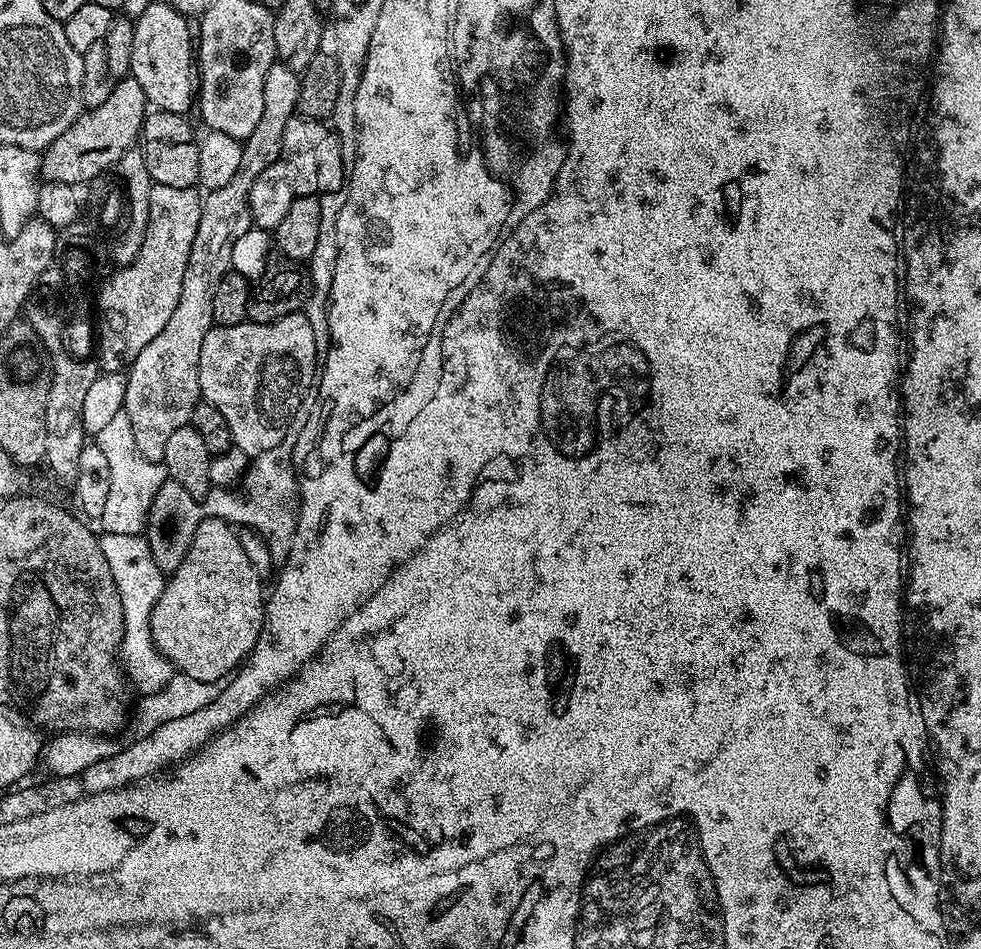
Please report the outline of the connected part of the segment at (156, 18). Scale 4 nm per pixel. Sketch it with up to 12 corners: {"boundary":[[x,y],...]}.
{"boundary":[[153,2],[134,20],[130,76],[162,112],[191,113],[189,17]]}

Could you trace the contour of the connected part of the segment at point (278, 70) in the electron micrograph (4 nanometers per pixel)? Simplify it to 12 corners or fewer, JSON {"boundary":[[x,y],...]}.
{"boundary":[[272,64],[238,174],[203,197],[178,306],[130,366],[123,412],[143,458],[201,403],[202,338],[248,194],[280,160],[299,75]]}

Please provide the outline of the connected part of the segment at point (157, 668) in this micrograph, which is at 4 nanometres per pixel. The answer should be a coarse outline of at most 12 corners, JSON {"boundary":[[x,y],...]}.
{"boundary":[[143,535],[99,537],[124,637],[118,656],[139,695],[162,693],[176,669],[152,643],[164,589]]}

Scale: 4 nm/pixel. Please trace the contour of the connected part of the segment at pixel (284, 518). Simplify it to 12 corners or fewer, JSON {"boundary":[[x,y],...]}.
{"boundary":[[296,432],[255,456],[229,524],[254,529],[273,565],[296,533]]}

